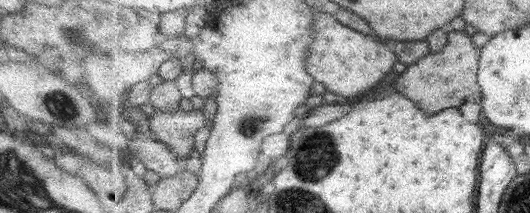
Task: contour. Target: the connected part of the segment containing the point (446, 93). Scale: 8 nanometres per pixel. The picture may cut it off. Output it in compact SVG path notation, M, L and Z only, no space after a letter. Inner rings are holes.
M449 30L448 42L438 53L430 53L417 63L404 70L404 76L398 82L398 90L404 96L410 96L410 100L417 102L422 112L443 112L448 108L460 108L468 99L481 99L483 92L479 83L479 60L481 59L481 49L474 44L474 38L468 36L466 32Z

